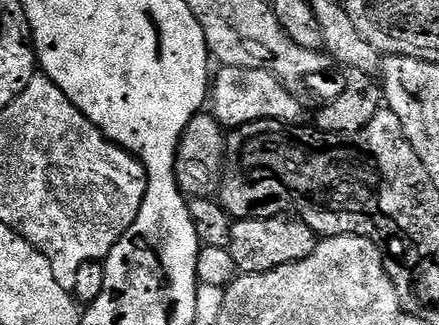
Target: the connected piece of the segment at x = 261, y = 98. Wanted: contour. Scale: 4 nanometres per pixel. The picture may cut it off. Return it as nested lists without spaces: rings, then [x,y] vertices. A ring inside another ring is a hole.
[[[222,67],[221,72],[211,80],[211,114],[225,130],[241,128],[256,120],[280,120],[283,124],[297,124],[300,121],[301,104],[293,95],[270,72]]]

